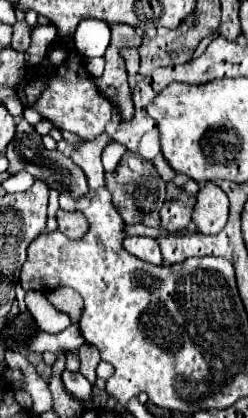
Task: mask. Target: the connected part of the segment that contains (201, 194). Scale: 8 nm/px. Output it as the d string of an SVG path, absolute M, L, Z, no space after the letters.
M208 181L196 193L196 205L192 213L192 221L202 233L218 233L224 229L228 221L228 197L226 193L212 181Z

